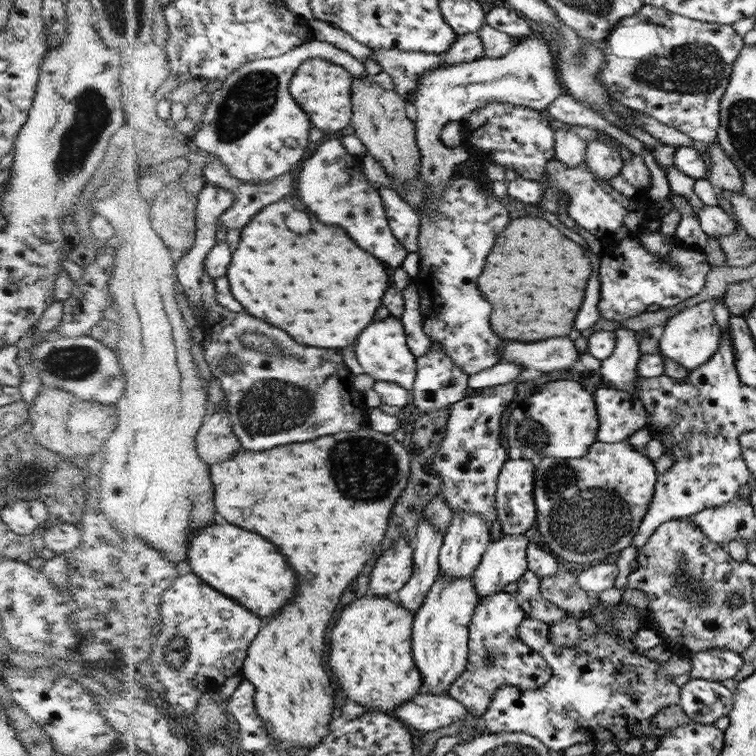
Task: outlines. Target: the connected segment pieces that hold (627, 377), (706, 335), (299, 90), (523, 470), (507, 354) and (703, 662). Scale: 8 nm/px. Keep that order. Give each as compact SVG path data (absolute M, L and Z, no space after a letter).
M620 327L613 330L616 342L612 354L601 360L598 373L603 381L608 381L614 389L634 392L638 390L640 374L637 364L641 360L638 332Z
M704 301L687 307L667 320L664 333L659 339L659 352L662 356L681 364L686 370L696 370L713 358L721 344L722 332L713 314L713 302Z
M327 58L308 59L291 80L294 98L305 108L314 126L330 132L340 132L352 124L354 116L353 84L355 76L345 66Z
M522 457L517 460L510 459L506 462L497 482L498 520L502 522L504 535L524 534L528 528L532 528L532 524L536 520L535 496L534 464Z
M550 338L532 344L506 340L506 344L501 344L500 362L513 362L526 370L548 373L578 368L579 354L570 338Z
M709 648L704 652L697 652L690 658L693 667L689 677L712 682L734 678L745 664L740 652L728 648Z

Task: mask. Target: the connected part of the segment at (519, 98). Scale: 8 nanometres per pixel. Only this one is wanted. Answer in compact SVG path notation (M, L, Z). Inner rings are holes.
M529 33L510 50L510 53L500 58L491 59L485 56L472 62L442 65L433 71L426 71L418 84L413 101L413 119L417 129L417 144L421 151L421 166L419 172L429 185L429 203L435 206L437 198L448 186L450 177L455 174L457 164L468 158L466 148L448 147L442 143L440 132L448 122L460 122L477 108L486 103L501 102L516 106L531 108L537 111L546 110L546 106L564 94L558 78L554 56L548 40L542 35Z

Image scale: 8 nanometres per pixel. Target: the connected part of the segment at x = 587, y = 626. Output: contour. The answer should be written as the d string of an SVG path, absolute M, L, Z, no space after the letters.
M569 611L556 624L548 627L552 644L574 647L583 639L583 636L597 632L597 628L599 626L590 616L586 617L586 614L581 617L574 616Z

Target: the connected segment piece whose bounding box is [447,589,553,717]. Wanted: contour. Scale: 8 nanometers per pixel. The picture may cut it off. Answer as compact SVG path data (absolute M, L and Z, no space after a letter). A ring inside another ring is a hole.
M512 589L480 597L475 611L469 632L469 664L447 694L481 717L493 702L498 687L506 684L538 690L553 672L539 652L518 638L518 628L527 616L527 608Z

